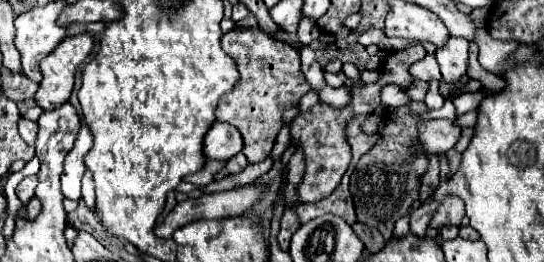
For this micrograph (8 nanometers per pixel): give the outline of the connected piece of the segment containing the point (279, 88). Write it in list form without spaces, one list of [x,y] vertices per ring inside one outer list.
[[[235,27],[221,39],[223,51],[235,59],[241,79],[225,93],[215,111],[217,121],[235,125],[243,135],[243,153],[249,163],[263,161],[273,147],[273,141],[283,127],[283,111],[297,105],[299,99],[311,91],[301,73],[301,57],[295,47],[267,35],[259,27]]]

